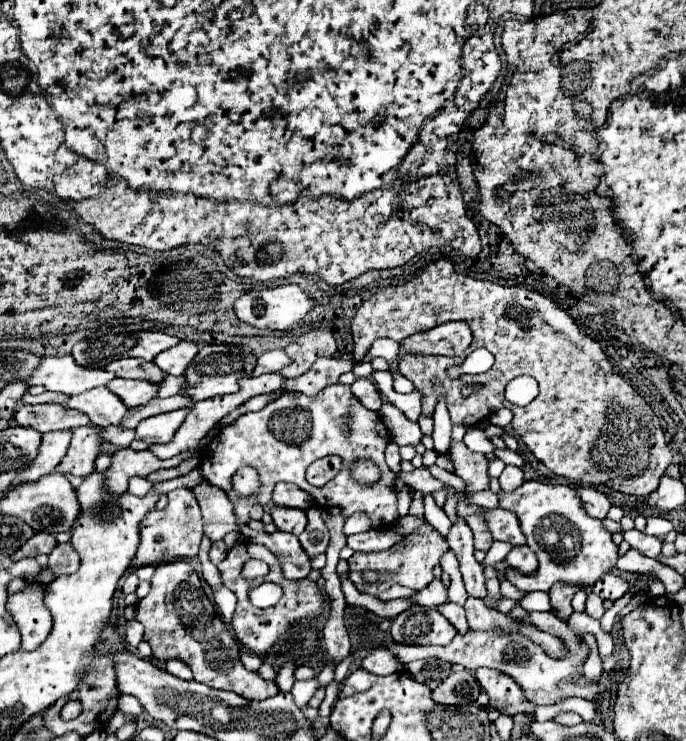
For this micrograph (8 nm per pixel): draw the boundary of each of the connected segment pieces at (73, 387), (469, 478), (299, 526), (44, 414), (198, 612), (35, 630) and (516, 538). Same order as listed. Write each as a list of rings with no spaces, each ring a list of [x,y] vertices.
[[[71,355],[43,357],[39,367],[27,379],[29,385],[43,385],[47,391],[77,395],[93,387],[107,385],[115,375],[105,369],[87,369],[75,365]]]
[[[451,441],[453,459],[461,459],[463,465],[463,479],[467,483],[465,493],[477,493],[489,489],[489,475],[487,475],[487,459],[481,453],[471,451],[463,441]]]
[[[271,505],[271,517],[273,523],[279,531],[287,531],[293,535],[301,535],[305,525],[307,525],[307,515],[305,511],[291,509],[291,507],[281,507],[281,505]]]
[[[57,403],[51,405],[25,405],[17,411],[15,423],[23,427],[31,427],[39,433],[61,431],[61,429],[77,429],[83,425],[91,425],[89,417],[75,409],[65,409]]]
[[[189,561],[161,563],[155,567],[151,591],[137,605],[137,621],[145,627],[143,639],[153,647],[153,655],[159,661],[175,657],[185,661],[193,669],[195,681],[213,689],[235,691],[247,701],[267,699],[279,693],[279,687],[273,681],[265,681],[253,671],[243,671],[239,645],[215,613],[215,607],[207,599],[201,579]]]
[[[27,587],[19,593],[9,593],[7,611],[11,613],[21,633],[21,649],[33,651],[51,633],[51,613],[43,605],[43,587]]]
[[[483,509],[483,519],[489,525],[489,531],[495,541],[507,541],[513,547],[515,545],[525,545],[523,531],[519,531],[519,523],[511,511],[503,509]]]

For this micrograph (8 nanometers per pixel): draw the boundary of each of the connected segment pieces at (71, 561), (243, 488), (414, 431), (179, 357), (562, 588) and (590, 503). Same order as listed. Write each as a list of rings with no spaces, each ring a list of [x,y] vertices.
[[[61,543],[51,551],[49,565],[57,577],[69,575],[69,573],[75,573],[79,569],[79,555],[71,543]]]
[[[251,467],[239,469],[237,475],[235,475],[235,479],[233,479],[233,487],[243,497],[257,493],[259,491],[259,475],[257,475],[257,471],[251,469]]]
[[[383,403],[379,415],[389,429],[393,443],[397,443],[397,445],[417,445],[421,441],[423,433],[419,429],[419,425],[409,420],[393,404]]]
[[[179,341],[175,347],[161,351],[155,357],[155,365],[159,365],[159,369],[167,375],[183,375],[183,371],[187,369],[187,363],[191,363],[191,359],[197,355],[199,347],[191,341]]]
[[[555,583],[555,585],[551,587],[551,591],[549,591],[551,603],[553,603],[553,607],[559,611],[559,615],[561,615],[563,619],[573,613],[573,609],[569,609],[569,603],[571,603],[575,591],[579,591],[579,587],[575,587],[575,585],[571,585],[571,583]]]
[[[577,487],[581,499],[583,499],[583,507],[587,511],[587,515],[595,517],[595,519],[605,519],[607,517],[607,511],[611,507],[609,503],[609,497],[591,489],[591,487]]]

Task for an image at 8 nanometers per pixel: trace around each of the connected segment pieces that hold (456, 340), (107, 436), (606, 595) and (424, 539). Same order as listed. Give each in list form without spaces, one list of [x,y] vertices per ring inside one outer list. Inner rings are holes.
[[[449,321],[429,331],[417,333],[401,343],[401,353],[413,351],[421,355],[457,357],[471,345],[471,329],[463,321]]]
[[[97,427],[97,431],[105,441],[113,443],[117,449],[129,447],[129,443],[135,439],[133,431],[121,431],[119,427]]]
[[[607,573],[603,575],[603,579],[599,579],[599,583],[593,585],[595,595],[599,595],[601,599],[611,599],[611,601],[617,601],[619,597],[623,597],[627,589],[629,589],[627,581],[623,581],[617,573]]]
[[[423,527],[417,533],[405,537],[405,541],[399,545],[399,549],[389,549],[389,551],[379,551],[379,553],[355,553],[349,559],[349,575],[353,575],[353,583],[357,585],[357,589],[361,593],[371,593],[371,595],[385,591],[395,583],[405,585],[409,589],[423,589],[433,579],[433,569],[435,569],[435,565],[439,565],[439,559],[445,551],[447,551],[447,541],[435,529]],[[363,571],[377,571],[383,575],[387,573],[387,575],[393,575],[393,579],[367,585],[361,581]]]

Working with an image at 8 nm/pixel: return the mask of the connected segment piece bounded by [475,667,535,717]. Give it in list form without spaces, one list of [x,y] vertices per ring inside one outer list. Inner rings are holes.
[[[479,668],[475,671],[477,682],[489,695],[489,707],[497,709],[501,713],[507,715],[517,715],[523,711],[533,711],[535,705],[527,703],[527,699],[523,699],[523,691],[519,685],[515,685],[515,681],[511,681],[511,677],[503,675],[503,673],[489,668]]]

